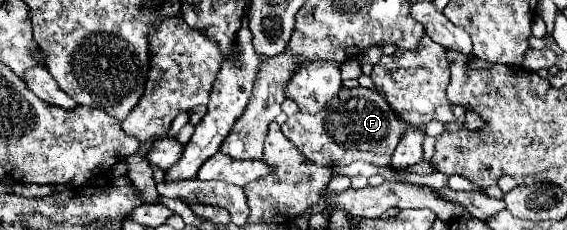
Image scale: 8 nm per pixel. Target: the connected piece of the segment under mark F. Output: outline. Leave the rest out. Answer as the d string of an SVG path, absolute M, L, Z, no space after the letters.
M343 86L319 114L311 116L297 112L283 124L285 138L293 142L293 146L305 156L305 160L327 168L347 166L357 160L369 162L377 168L389 168L389 156L393 156L393 150L405 130L407 126L395 116L391 106L373 90L361 86Z

